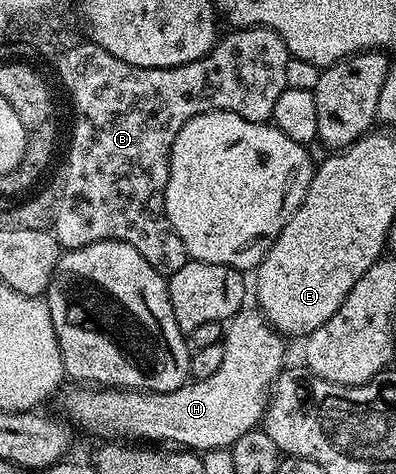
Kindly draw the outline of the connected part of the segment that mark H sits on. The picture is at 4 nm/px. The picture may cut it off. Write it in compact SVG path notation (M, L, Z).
M245 306L227 321L222 343L224 346L222 366L218 366L218 370L215 374L210 374L210 378L192 380L183 384L178 390L169 392L146 392L103 386L72 386L72 389L64 396L65 413L63 412L63 415L77 429L85 428L92 436L104 436L100 438L141 436L144 439L141 441L144 442L165 440L168 443L165 445L179 446L184 450L195 450L200 454L213 450L231 449L234 441L242 438L242 434L253 431L263 421L264 409L268 406L272 384L286 367L286 361L284 361L286 340L268 323L259 307Z

